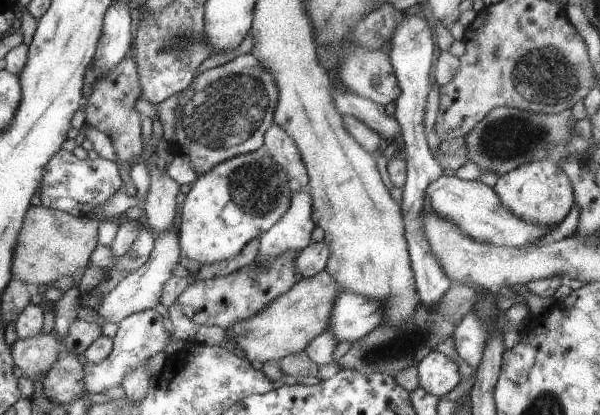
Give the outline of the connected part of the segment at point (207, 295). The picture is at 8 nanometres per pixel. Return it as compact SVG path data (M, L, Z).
M288 249L264 266L249 262L235 271L221 277L196 280L186 286L174 301L181 313L198 326L219 326L228 330L234 323L253 317L265 309L279 294L284 294L300 279L294 261L299 251Z

